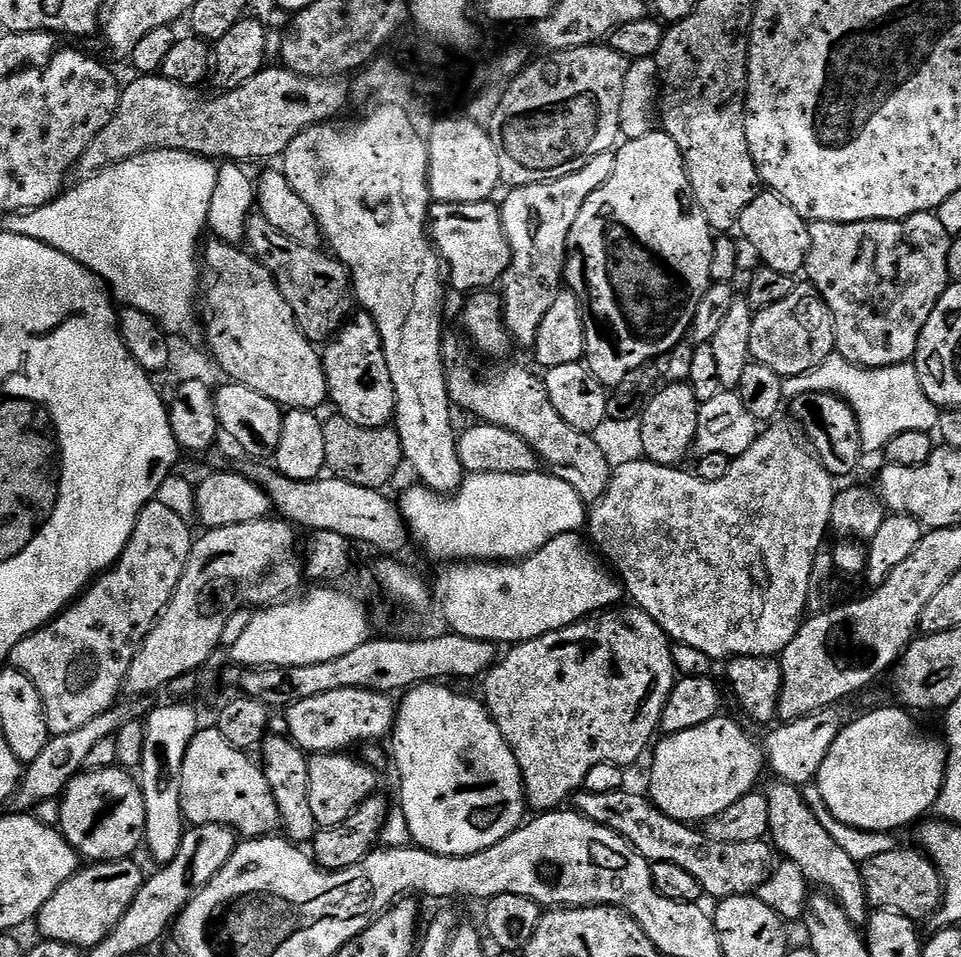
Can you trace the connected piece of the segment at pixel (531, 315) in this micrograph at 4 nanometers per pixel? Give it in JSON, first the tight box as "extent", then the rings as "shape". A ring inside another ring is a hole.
{"extent":[499,151,615,349],"shape":[[[615,151],[603,152],[598,154],[598,158],[590,158],[582,170],[566,174],[566,178],[511,189],[504,204],[499,205],[504,233],[512,247],[512,261],[502,281],[504,325],[508,328],[509,337],[524,348],[531,349],[535,345],[538,326],[542,326],[546,310],[550,310],[565,283],[564,266],[568,263],[574,222],[578,222],[578,214],[582,214],[582,206],[586,206],[586,198],[590,198],[590,194],[594,194],[610,174],[614,174],[615,161]]]}

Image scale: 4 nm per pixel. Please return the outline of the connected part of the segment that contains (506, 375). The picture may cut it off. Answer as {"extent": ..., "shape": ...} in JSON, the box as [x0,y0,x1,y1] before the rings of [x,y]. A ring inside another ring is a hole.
{"extent":[444,335,614,502],"shape":[[[463,335],[444,337],[444,368],[448,371],[448,393],[453,405],[470,415],[476,416],[477,421],[493,424],[499,428],[510,430],[518,434],[535,450],[537,456],[550,469],[551,475],[557,476],[562,482],[574,486],[574,490],[585,502],[598,502],[606,494],[606,490],[612,481],[614,468],[602,454],[602,449],[595,442],[592,434],[574,430],[567,422],[560,417],[558,410],[550,402],[550,394],[546,394],[546,386],[539,375],[527,372],[524,368],[504,368],[501,372],[480,372],[480,364],[474,357],[468,356],[470,344]]]}

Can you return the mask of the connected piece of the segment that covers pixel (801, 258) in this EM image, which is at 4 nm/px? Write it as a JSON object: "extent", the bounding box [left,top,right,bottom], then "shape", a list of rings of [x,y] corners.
{"extent":[738,190,812,277],"shape":[[[764,190],[756,195],[754,202],[746,206],[738,228],[744,231],[743,239],[758,250],[763,267],[790,277],[805,271],[812,241],[809,221],[804,220],[802,214],[798,214],[798,210],[794,210],[794,206],[790,206],[790,202],[786,202],[777,192]]]}

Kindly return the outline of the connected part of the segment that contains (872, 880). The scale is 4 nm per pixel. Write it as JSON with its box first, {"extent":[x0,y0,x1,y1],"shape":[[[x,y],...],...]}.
{"extent":[860,846,944,922],"shape":[[[900,846],[895,852],[880,854],[862,864],[860,873],[873,909],[885,908],[917,922],[923,922],[927,916],[928,919],[935,917],[939,912],[944,903],[944,879],[923,851],[915,851],[907,852],[904,846]]]}

